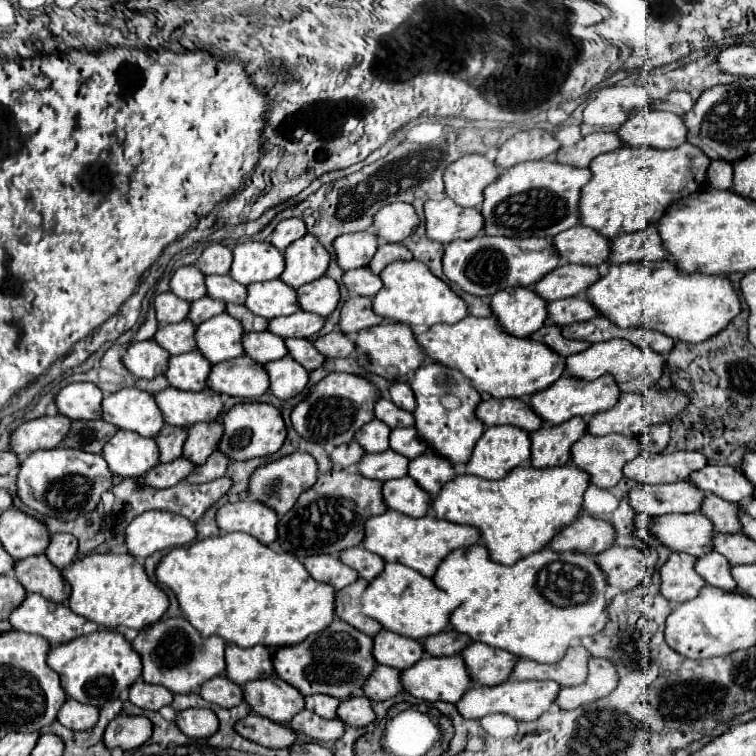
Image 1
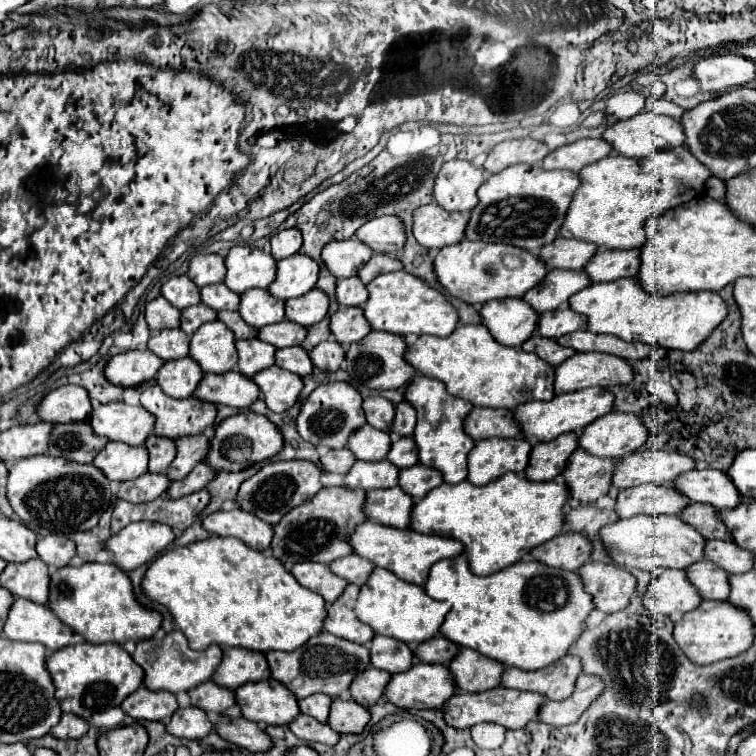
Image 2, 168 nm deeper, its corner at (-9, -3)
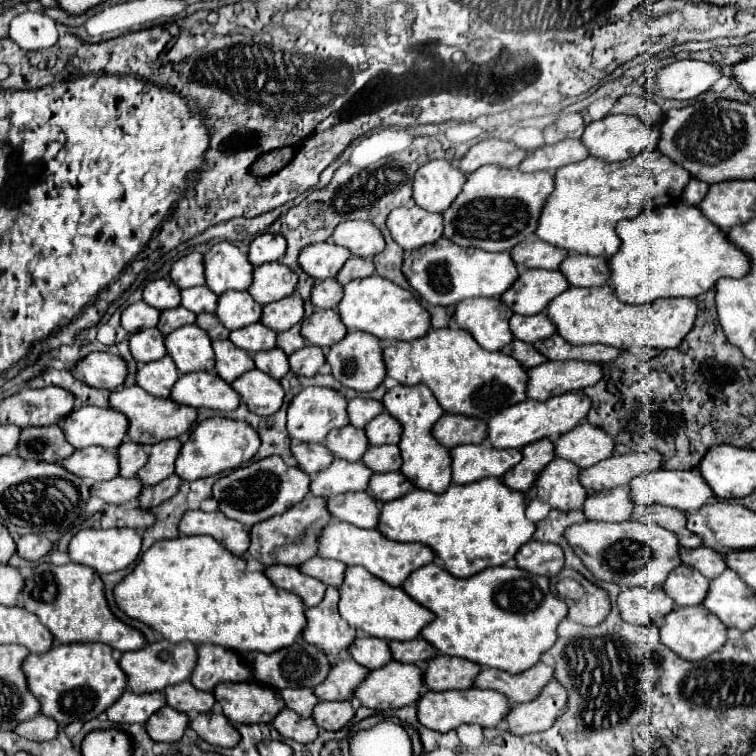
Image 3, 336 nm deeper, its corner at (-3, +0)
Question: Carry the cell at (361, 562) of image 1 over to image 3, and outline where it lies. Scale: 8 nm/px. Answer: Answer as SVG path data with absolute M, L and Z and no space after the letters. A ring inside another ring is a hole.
M319 555L311 557L311 561L303 563L299 569L303 569L305 575L311 575L331 587L339 587L343 583L343 577L347 571L347 567L343 563L339 563L335 559L325 559Z

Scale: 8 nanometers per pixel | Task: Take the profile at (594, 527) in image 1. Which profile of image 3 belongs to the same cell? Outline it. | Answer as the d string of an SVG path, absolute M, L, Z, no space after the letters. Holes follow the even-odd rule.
M527 541L515 555L517 567L545 575L545 577L555 577L565 563L565 553L559 545L551 545L545 541Z

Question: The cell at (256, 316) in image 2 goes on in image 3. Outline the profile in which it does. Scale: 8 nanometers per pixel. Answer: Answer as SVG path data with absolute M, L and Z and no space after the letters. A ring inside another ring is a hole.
M227 291L219 297L215 313L229 331L235 331L257 323L263 315L263 305L259 305L247 291Z

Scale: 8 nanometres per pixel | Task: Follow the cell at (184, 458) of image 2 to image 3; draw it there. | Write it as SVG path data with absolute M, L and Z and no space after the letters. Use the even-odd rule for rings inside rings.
M171 439L171 441L161 441L151 447L149 451L149 461L147 465L139 471L139 479L145 485L155 485L175 471L175 461L179 457L181 449L181 439Z

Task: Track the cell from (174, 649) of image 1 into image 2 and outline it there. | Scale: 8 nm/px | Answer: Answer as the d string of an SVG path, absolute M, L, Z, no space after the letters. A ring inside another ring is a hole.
M173 630L171 634L167 634L163 638L163 642L159 642L159 652L155 652L157 648L157 640L145 640L139 642L135 652L133 652L133 660L143 668L145 672L145 688L157 692L157 690L169 690L173 694L181 692L181 690L189 690L195 688L201 682L211 680L213 676L213 668L217 668L217 664L221 662L221 648L217 644L207 646L205 650L191 650L185 636L181 636L181 632Z

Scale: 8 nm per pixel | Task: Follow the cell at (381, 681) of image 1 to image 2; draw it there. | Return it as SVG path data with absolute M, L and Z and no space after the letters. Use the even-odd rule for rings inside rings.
M369 666L365 668L365 672L359 672L351 682L349 686L351 698L367 708L383 698L383 688L387 682L389 682L389 672L381 672Z

